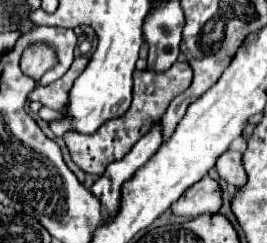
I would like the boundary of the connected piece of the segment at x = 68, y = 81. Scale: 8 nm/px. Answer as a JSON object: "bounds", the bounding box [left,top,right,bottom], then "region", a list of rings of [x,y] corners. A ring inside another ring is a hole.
{"bounds":[30,56,88,110],"region":[[[78,56],[74,60],[74,64],[70,66],[70,70],[56,82],[48,84],[48,86],[36,86],[32,92],[30,92],[30,100],[38,100],[42,102],[44,106],[52,108],[52,110],[62,110],[66,104],[68,104],[68,92],[74,84],[74,80],[82,74],[82,70],[88,66],[88,56]]]}

